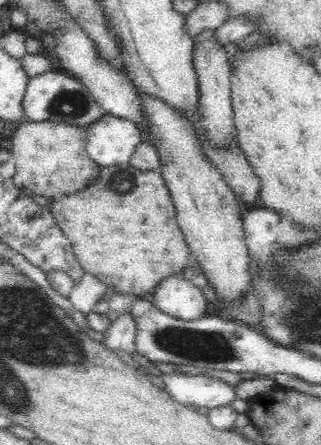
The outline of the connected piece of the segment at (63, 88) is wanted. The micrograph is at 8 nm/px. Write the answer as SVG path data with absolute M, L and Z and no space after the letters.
M50 71L29 78L23 95L23 110L26 121L62 121L84 128L105 114L93 94L79 80L59 71Z

